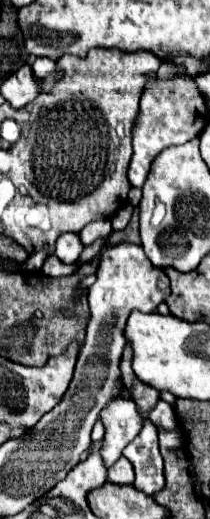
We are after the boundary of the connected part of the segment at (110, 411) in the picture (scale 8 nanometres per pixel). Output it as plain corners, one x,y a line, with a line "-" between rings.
118,395
100,411
100,421
106,431
100,455
104,459
104,467
110,469
122,457
124,447
134,439
134,435
138,435
144,417
140,417
130,399

